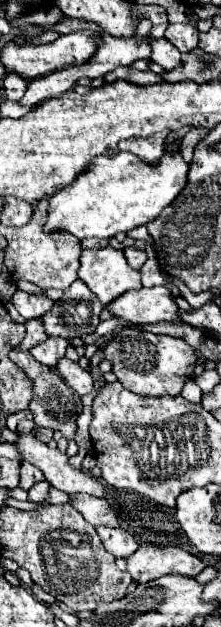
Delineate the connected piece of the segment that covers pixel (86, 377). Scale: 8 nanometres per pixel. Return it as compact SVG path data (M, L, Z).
M62 357L62 359L58 361L56 369L58 369L60 377L68 383L68 387L72 387L78 395L88 395L88 393L92 391L94 381L92 381L90 373L84 371L78 363L74 363L74 361Z

